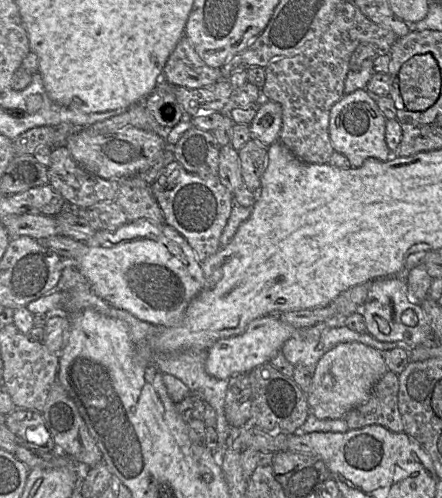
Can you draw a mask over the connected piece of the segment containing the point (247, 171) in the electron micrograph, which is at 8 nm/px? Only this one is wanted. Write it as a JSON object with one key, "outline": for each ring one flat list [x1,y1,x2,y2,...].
{"outline":[[251,138,238,150,243,182,250,191,261,186,261,176,267,162,267,148]]}

